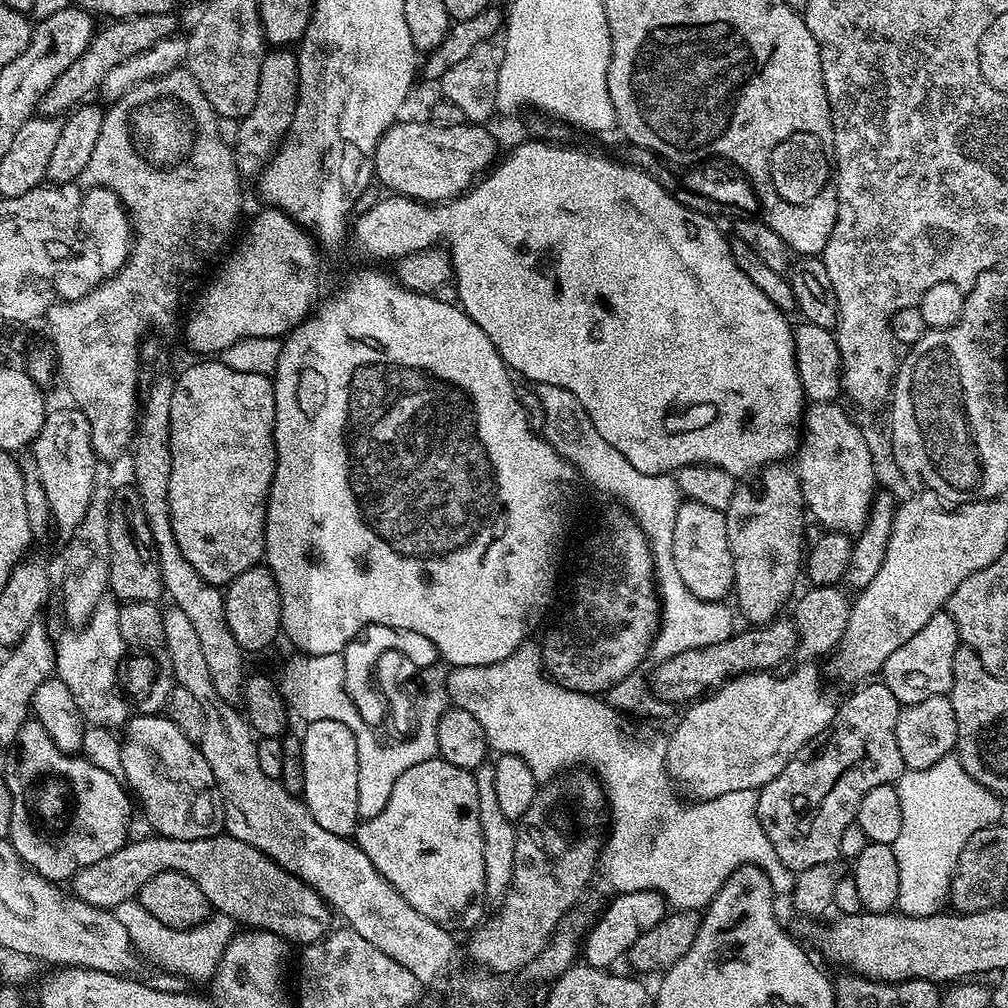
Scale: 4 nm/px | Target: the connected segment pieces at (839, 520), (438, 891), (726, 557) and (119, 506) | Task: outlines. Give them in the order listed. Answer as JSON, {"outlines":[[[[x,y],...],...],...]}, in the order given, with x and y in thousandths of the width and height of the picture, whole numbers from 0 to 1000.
{"outlines":[[[[833,399],[803,400],[799,404],[796,436],[789,456],[798,502],[805,515],[807,512],[814,520],[813,523],[822,528],[855,527],[871,487],[869,460],[856,427],[841,414]]],[[[436,752],[415,756],[415,760],[407,760],[407,764],[391,776],[383,804],[366,813],[358,813],[356,816],[351,826],[353,838],[367,855],[371,855],[371,863],[375,863],[415,907],[449,927],[463,926],[481,912],[481,848],[474,812],[474,783],[465,763],[446,760],[446,756]]],[[[679,496],[673,502],[673,514],[669,514],[669,562],[673,562],[673,570],[681,577],[681,585],[697,595],[719,594],[718,590],[727,586],[728,554],[724,550],[724,534],[720,534],[720,514],[712,506],[704,506],[704,502],[696,502],[696,498]]],[[[116,483],[111,490],[111,497],[107,503],[109,510],[109,573],[107,582],[110,590],[119,597],[155,597],[163,587],[161,569],[155,553],[155,543],[149,530],[149,522],[145,518],[145,506],[141,504],[141,494],[134,483]]]]}

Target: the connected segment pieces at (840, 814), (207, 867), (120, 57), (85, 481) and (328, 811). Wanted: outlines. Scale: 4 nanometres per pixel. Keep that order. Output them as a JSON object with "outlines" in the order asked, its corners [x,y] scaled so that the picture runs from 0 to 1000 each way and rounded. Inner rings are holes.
{"outlines":[[[[875,677],[858,678],[856,681],[850,682],[846,687],[849,688],[847,688],[838,698],[836,695],[836,697],[830,701],[829,710],[825,714],[825,719],[815,728],[812,728],[810,733],[805,734],[803,738],[796,740],[796,744],[792,744],[792,748],[788,752],[784,752],[784,756],[780,756],[780,764],[776,764],[776,768],[772,768],[772,772],[768,772],[763,778],[759,778],[757,782],[753,783],[752,815],[756,815],[756,823],[760,823],[760,831],[764,831],[764,839],[768,839],[772,851],[785,865],[794,866],[802,863],[806,859],[813,859],[816,856],[827,855],[828,853],[834,852],[833,836],[835,835],[835,826],[839,824],[839,819],[847,816],[849,805],[851,804],[851,796],[855,796],[857,789],[867,780],[888,778],[889,775],[893,773],[894,768],[899,765],[895,754],[895,747],[891,744],[891,735],[888,731],[888,720],[891,719],[891,712],[895,703],[891,692],[887,692],[887,688],[883,688],[883,685]]],[[[147,827],[144,833],[132,832],[122,837],[113,847],[101,851],[101,855],[93,855],[93,859],[85,859],[76,865],[69,874],[70,888],[74,892],[85,895],[94,901],[106,901],[114,903],[118,897],[126,893],[138,890],[141,879],[153,871],[153,867],[162,865],[180,865],[204,887],[207,898],[215,901],[218,909],[226,909],[235,918],[246,923],[271,925],[273,929],[279,929],[283,935],[291,938],[305,938],[321,932],[331,921],[331,906],[307,877],[302,877],[294,869],[288,868],[283,861],[273,857],[264,847],[260,847],[252,839],[244,835],[236,835],[236,831],[225,827],[215,827],[204,831],[192,831],[182,833],[181,831],[169,831],[158,827]]],[[[162,12],[161,14],[149,14],[148,16],[131,16],[128,20],[112,19],[103,29],[96,31],[90,42],[81,50],[77,58],[73,58],[73,63],[46,89],[46,93],[40,98],[39,110],[43,114],[53,117],[66,112],[76,106],[80,101],[86,100],[87,95],[98,88],[101,77],[105,77],[107,70],[112,65],[117,65],[125,62],[125,58],[133,58],[133,54],[141,54],[141,50],[149,50],[153,42],[161,42],[161,38],[169,38],[176,35],[174,15]],[[60,111],[60,112],[59,112]]],[[[69,401],[49,406],[45,410],[42,425],[30,442],[30,450],[38,466],[40,481],[50,499],[54,530],[56,528],[59,541],[65,541],[81,518],[92,493],[97,454],[92,446],[89,419],[84,409]]],[[[308,714],[301,719],[300,760],[302,761],[302,799],[312,808],[315,819],[342,831],[350,828],[355,816],[355,772],[353,737],[347,720],[326,714]]]]}

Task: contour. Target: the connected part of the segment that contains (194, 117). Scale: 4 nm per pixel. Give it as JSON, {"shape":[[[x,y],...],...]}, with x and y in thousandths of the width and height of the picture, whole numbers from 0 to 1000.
{"shape":[[[161,89],[151,95],[145,95],[141,101],[125,109],[125,117],[121,121],[125,123],[129,149],[151,153],[163,173],[171,173],[173,169],[188,163],[200,139],[200,113],[194,111],[190,101],[183,99],[175,91]]]}

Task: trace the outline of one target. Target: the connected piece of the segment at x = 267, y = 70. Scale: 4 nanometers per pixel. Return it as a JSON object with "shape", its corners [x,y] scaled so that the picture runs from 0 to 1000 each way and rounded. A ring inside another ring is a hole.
{"shape":[[[267,51],[258,63],[254,104],[250,106],[246,115],[237,120],[232,144],[239,176],[246,177],[250,170],[253,172],[263,162],[264,152],[285,132],[287,125],[290,124],[290,114],[294,108],[294,101],[290,96],[293,96],[294,93],[296,72],[292,66],[291,53],[286,52],[289,51]]]}

